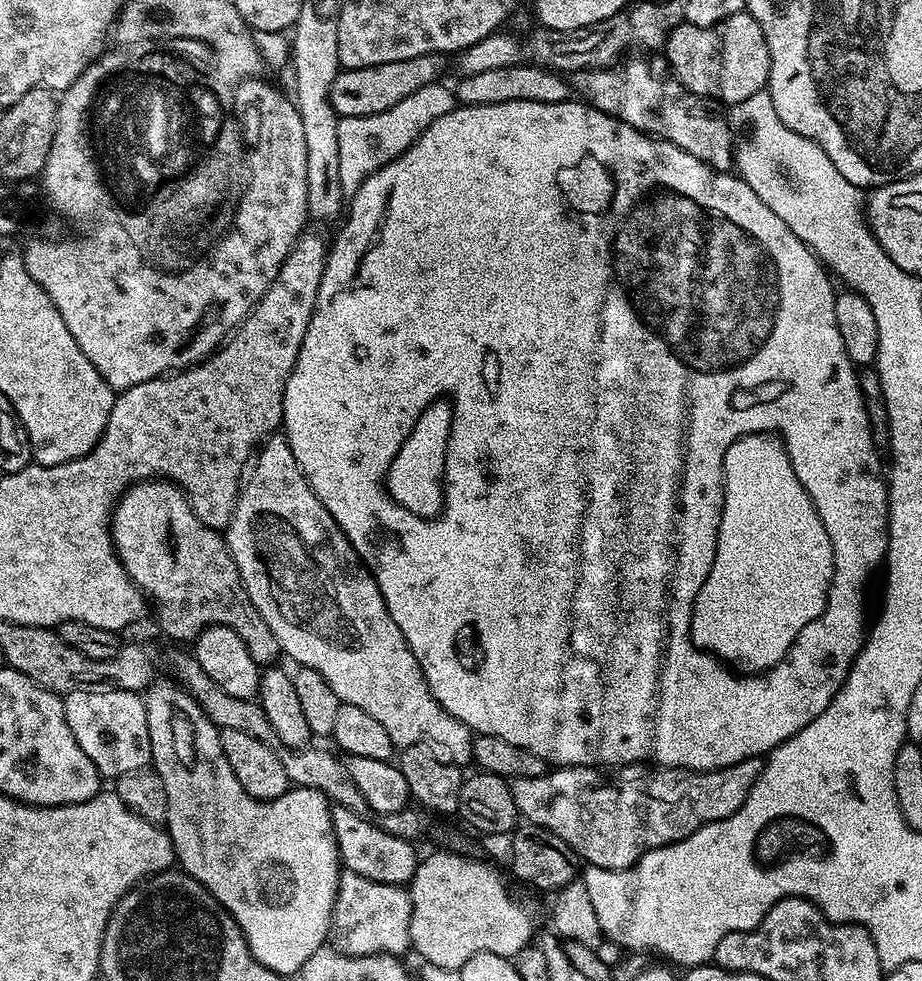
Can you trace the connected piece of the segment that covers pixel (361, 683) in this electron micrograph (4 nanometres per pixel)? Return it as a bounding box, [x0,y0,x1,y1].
[226,434,438,747]

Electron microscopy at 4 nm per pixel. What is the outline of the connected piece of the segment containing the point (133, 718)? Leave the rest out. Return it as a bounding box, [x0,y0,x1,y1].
[63,686,152,778]

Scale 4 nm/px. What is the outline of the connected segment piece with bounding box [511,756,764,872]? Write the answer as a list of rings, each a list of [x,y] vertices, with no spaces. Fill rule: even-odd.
[[[758,756],[713,772],[691,772],[688,768],[659,766],[624,766],[619,769],[624,780],[617,784],[603,784],[595,767],[556,766],[545,770],[538,778],[518,778],[511,781],[511,785],[516,811],[527,823],[558,834],[558,838],[569,844],[585,865],[621,872],[623,868],[636,864],[638,858],[642,858],[650,850],[678,842],[694,834],[694,830],[698,830],[703,824],[718,822],[734,814],[734,810],[738,810],[738,806],[746,802],[763,768],[764,760]]]

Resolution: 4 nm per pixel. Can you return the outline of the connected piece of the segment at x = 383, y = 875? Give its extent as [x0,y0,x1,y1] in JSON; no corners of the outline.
[332,804,418,885]

